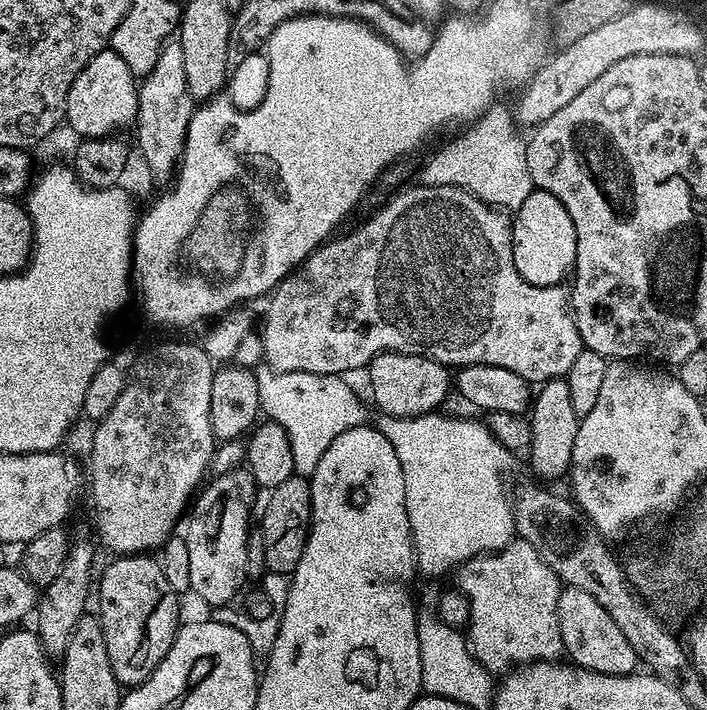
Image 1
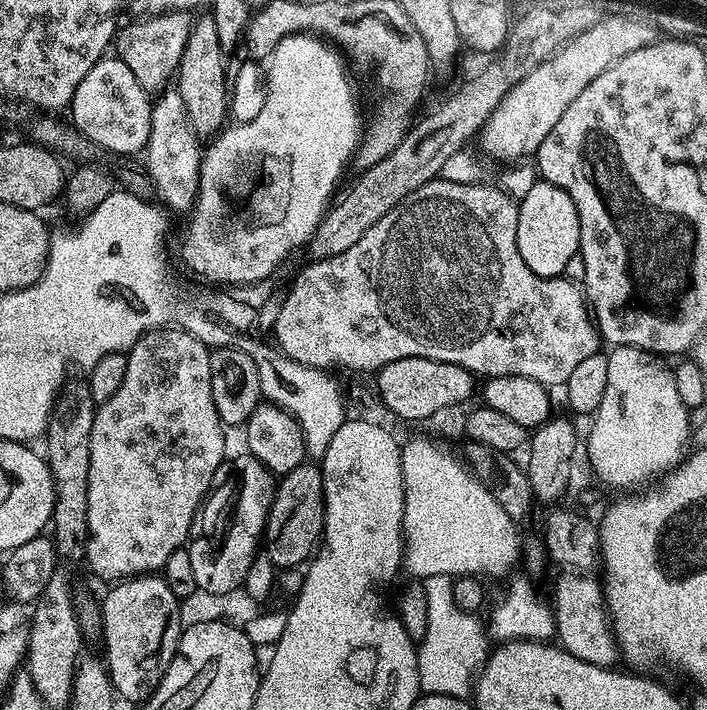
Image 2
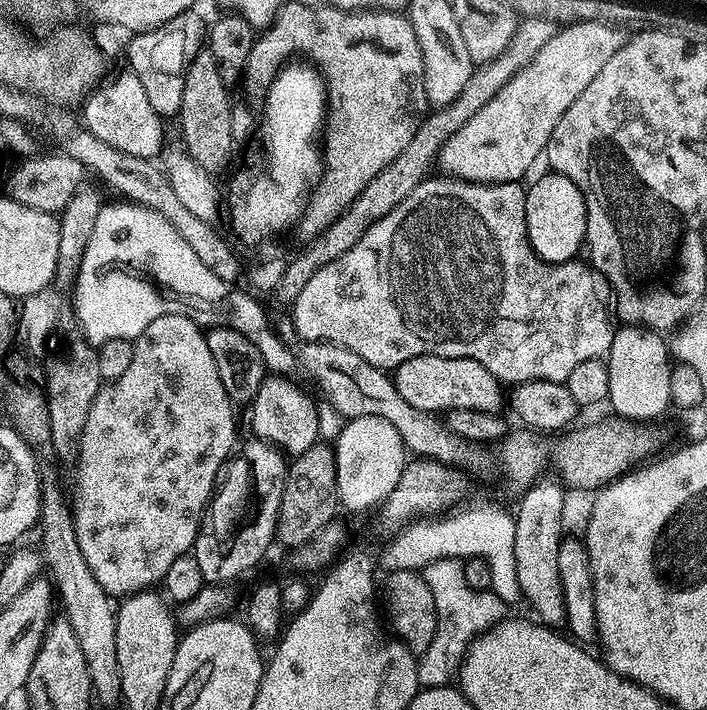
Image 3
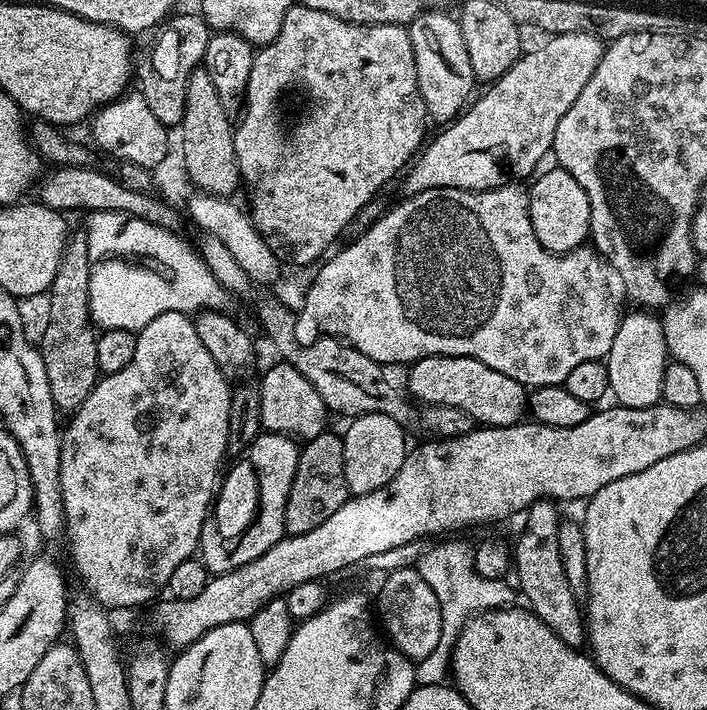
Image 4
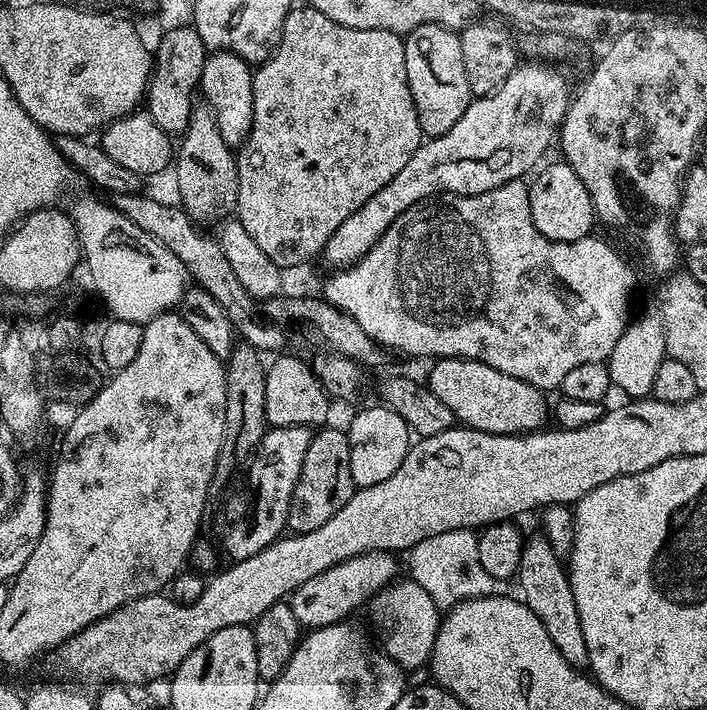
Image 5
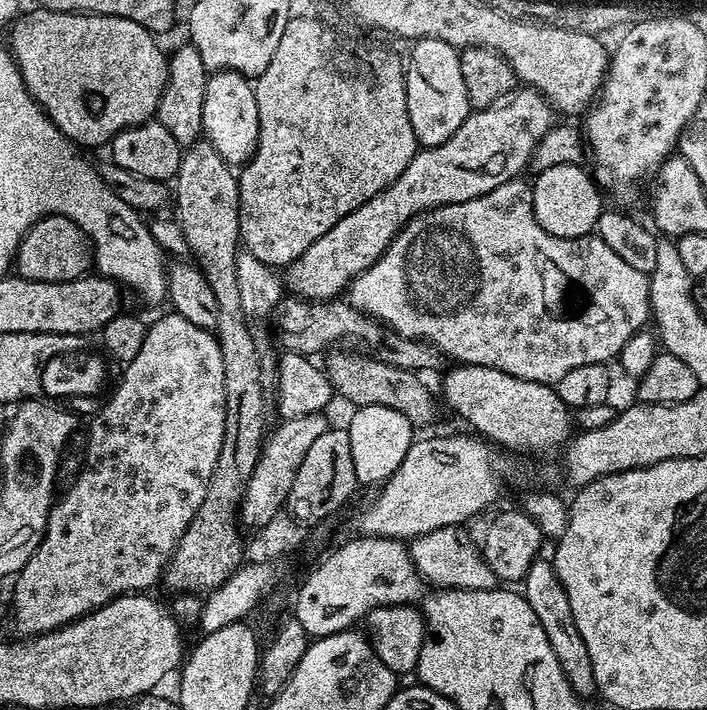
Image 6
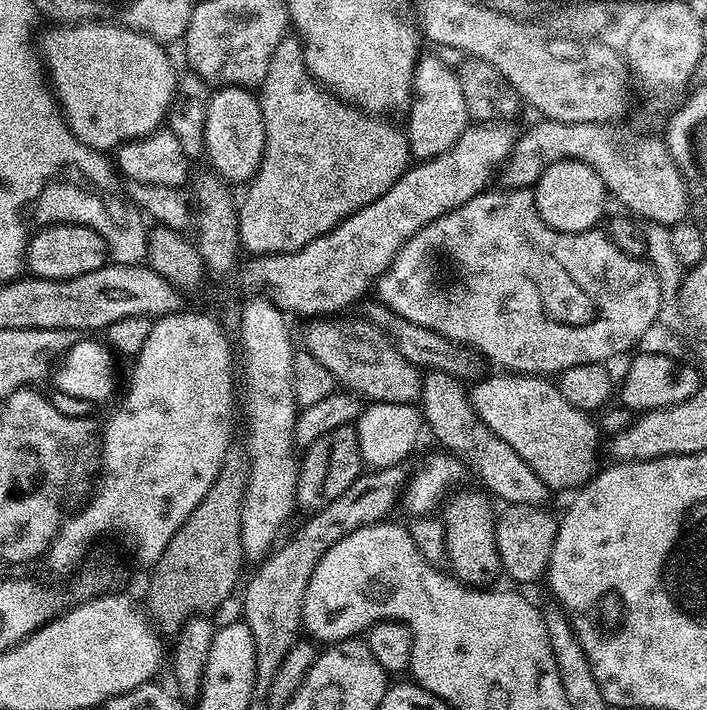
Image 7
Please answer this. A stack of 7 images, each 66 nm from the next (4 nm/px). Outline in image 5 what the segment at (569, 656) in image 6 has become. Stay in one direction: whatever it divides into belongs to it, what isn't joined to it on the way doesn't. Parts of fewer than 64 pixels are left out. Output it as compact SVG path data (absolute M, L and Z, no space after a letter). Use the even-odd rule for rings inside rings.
M542 534L528 536L524 541L522 558L520 559L520 592L525 604L534 614L538 614L538 622L546 626L546 634L550 634L550 642L571 668L584 670L588 668L588 651L586 638L582 635L582 622L578 622L578 606L574 606L574 590L568 581L568 569L565 561L550 546L550 542Z

